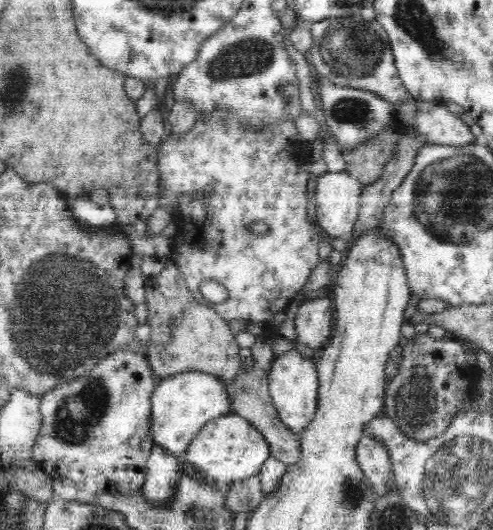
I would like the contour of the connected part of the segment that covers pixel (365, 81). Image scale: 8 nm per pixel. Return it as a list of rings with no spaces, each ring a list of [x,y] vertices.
[[[359,16],[353,18],[336,17],[311,23],[309,28],[312,33],[313,43],[307,56],[317,79],[320,81],[326,80],[338,86],[373,92],[392,104],[398,101],[414,100],[408,89],[403,85],[402,79],[399,78],[387,32],[377,20],[366,22]]]

